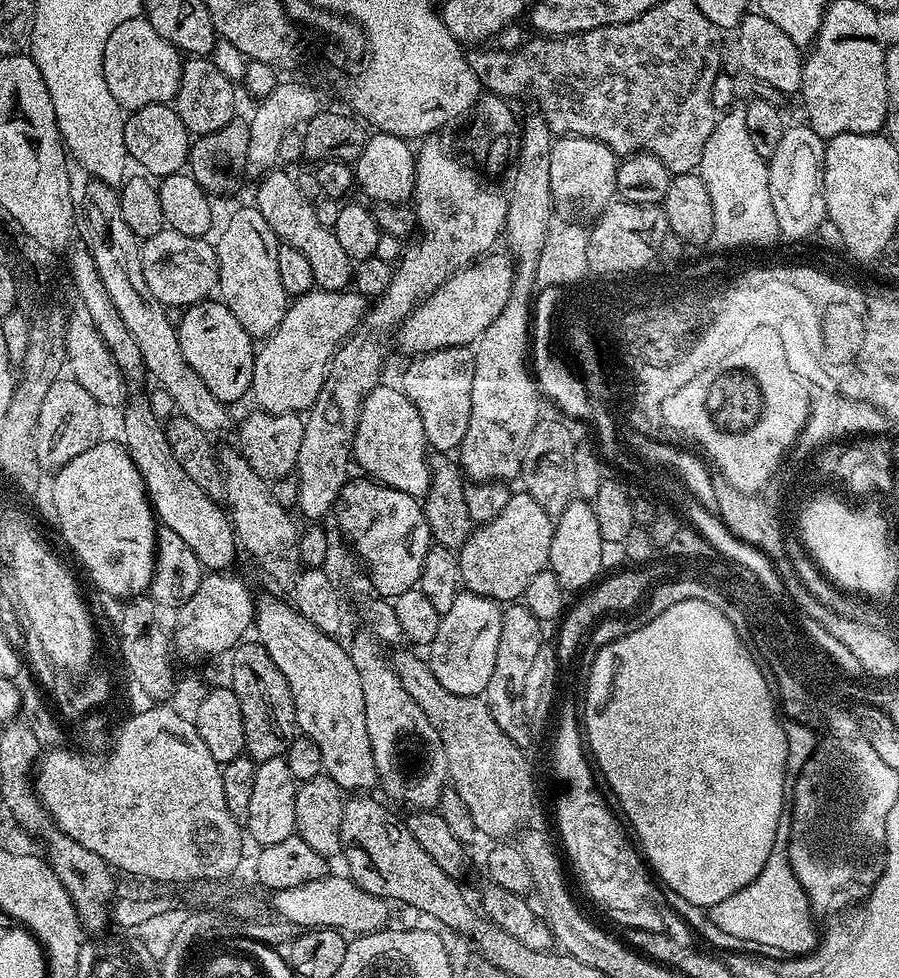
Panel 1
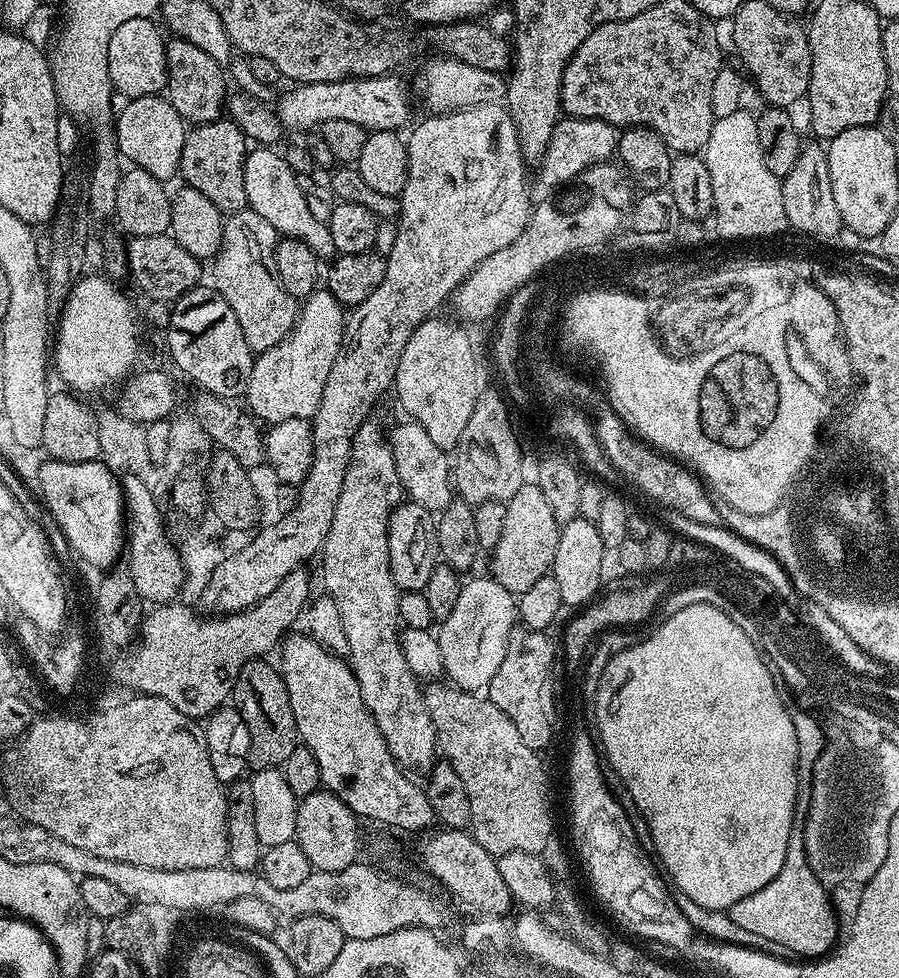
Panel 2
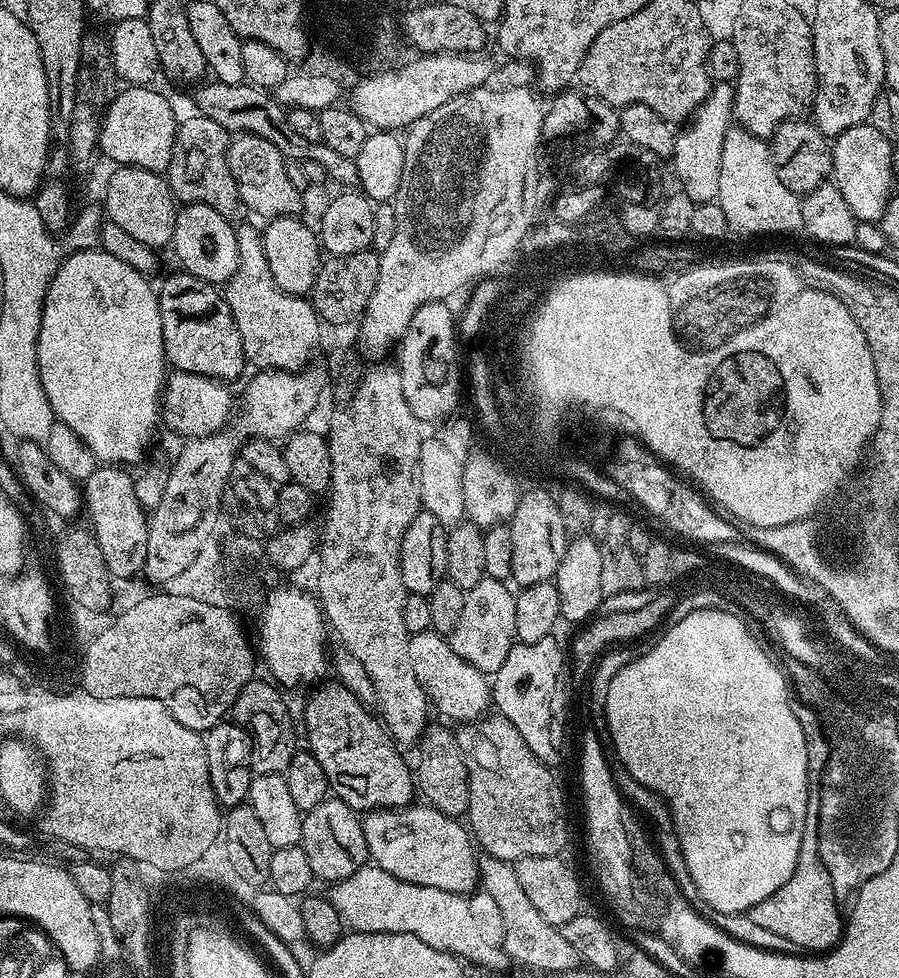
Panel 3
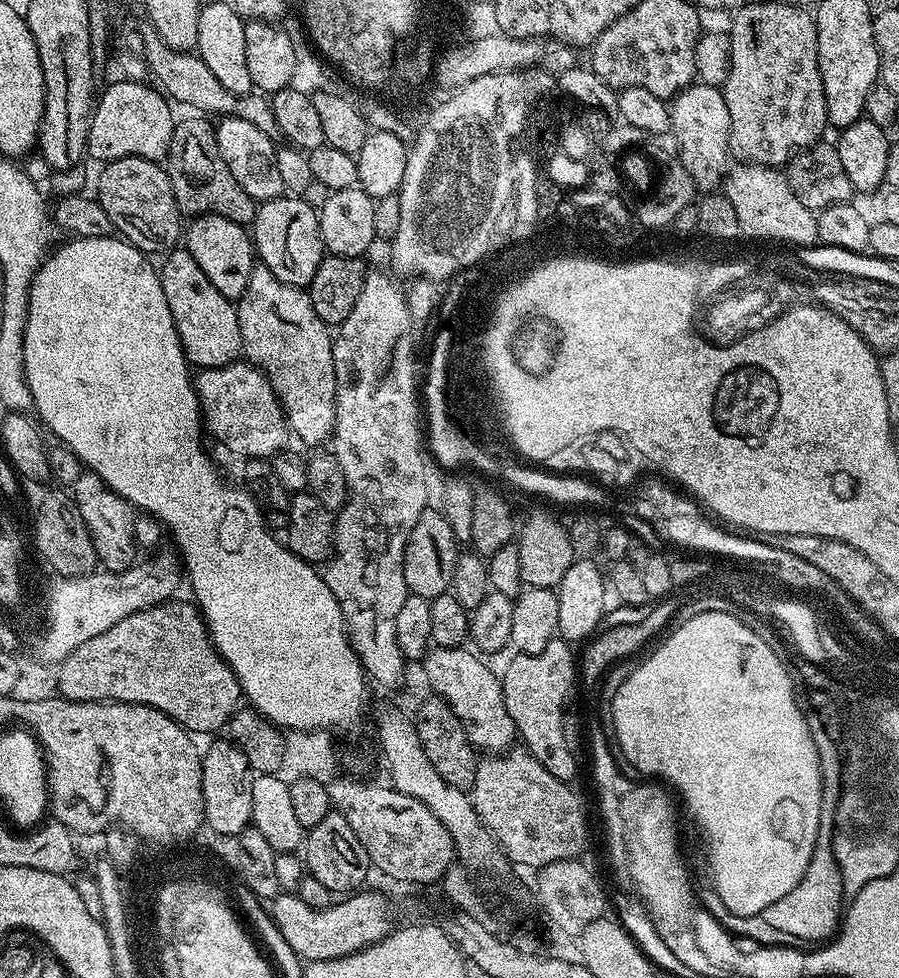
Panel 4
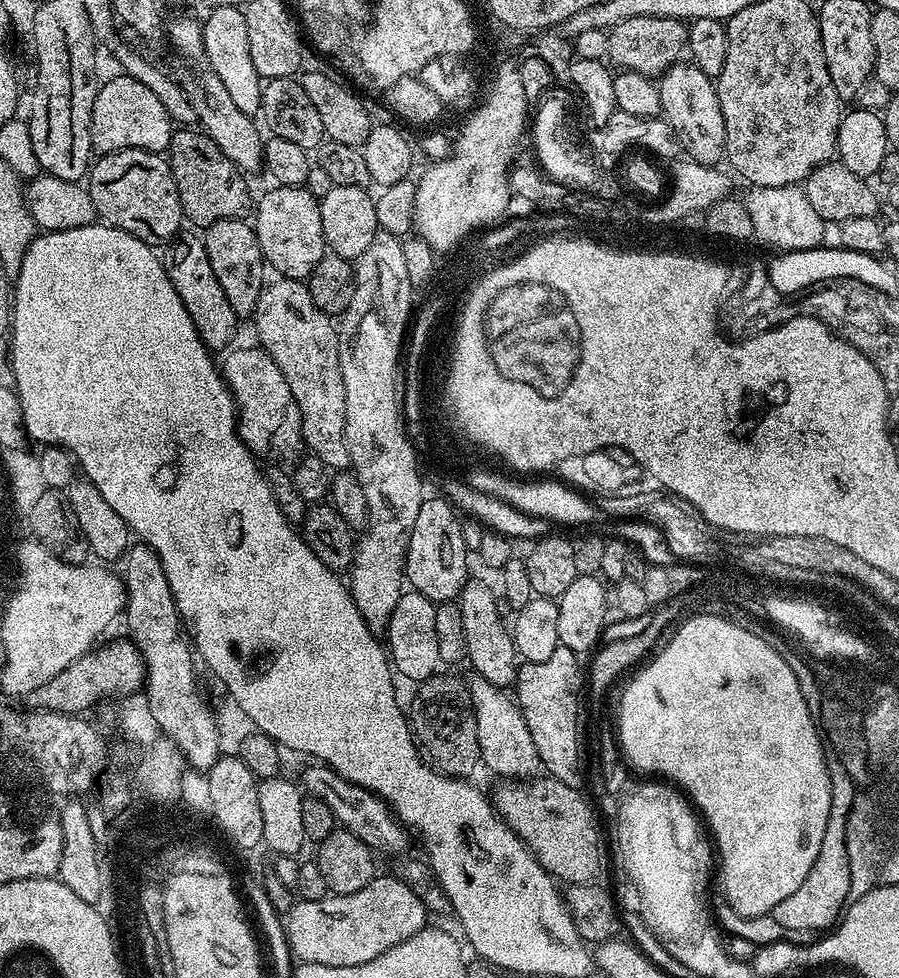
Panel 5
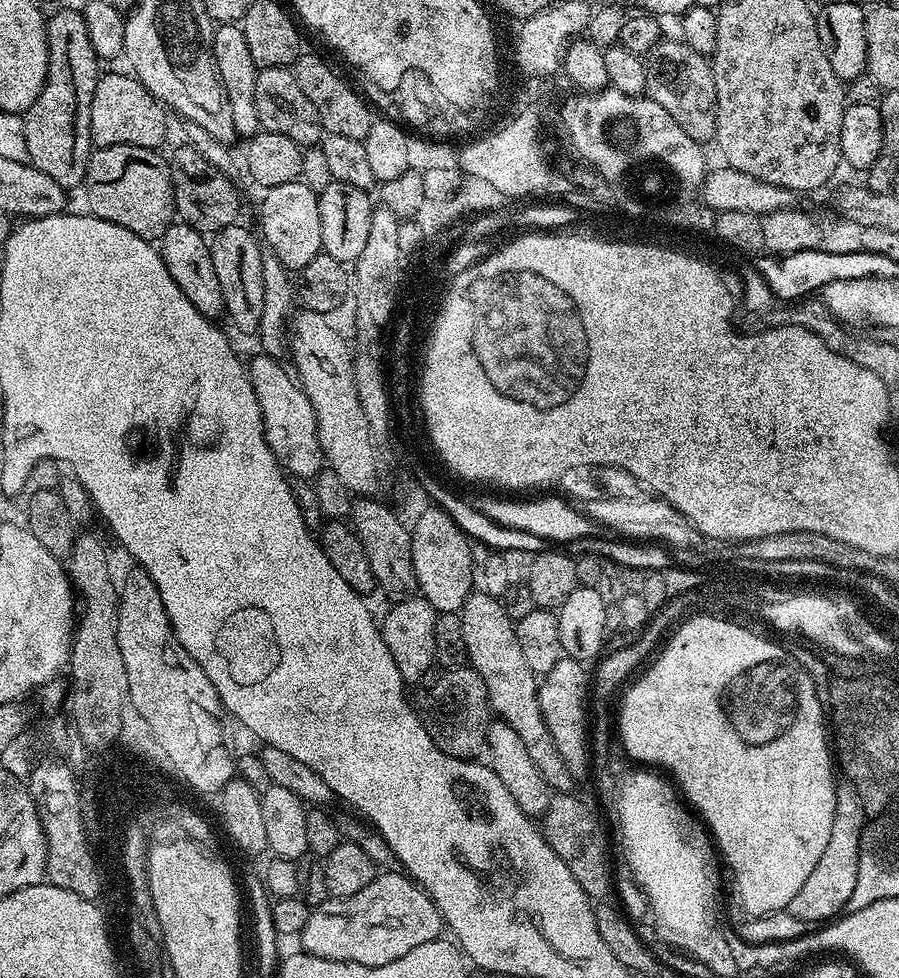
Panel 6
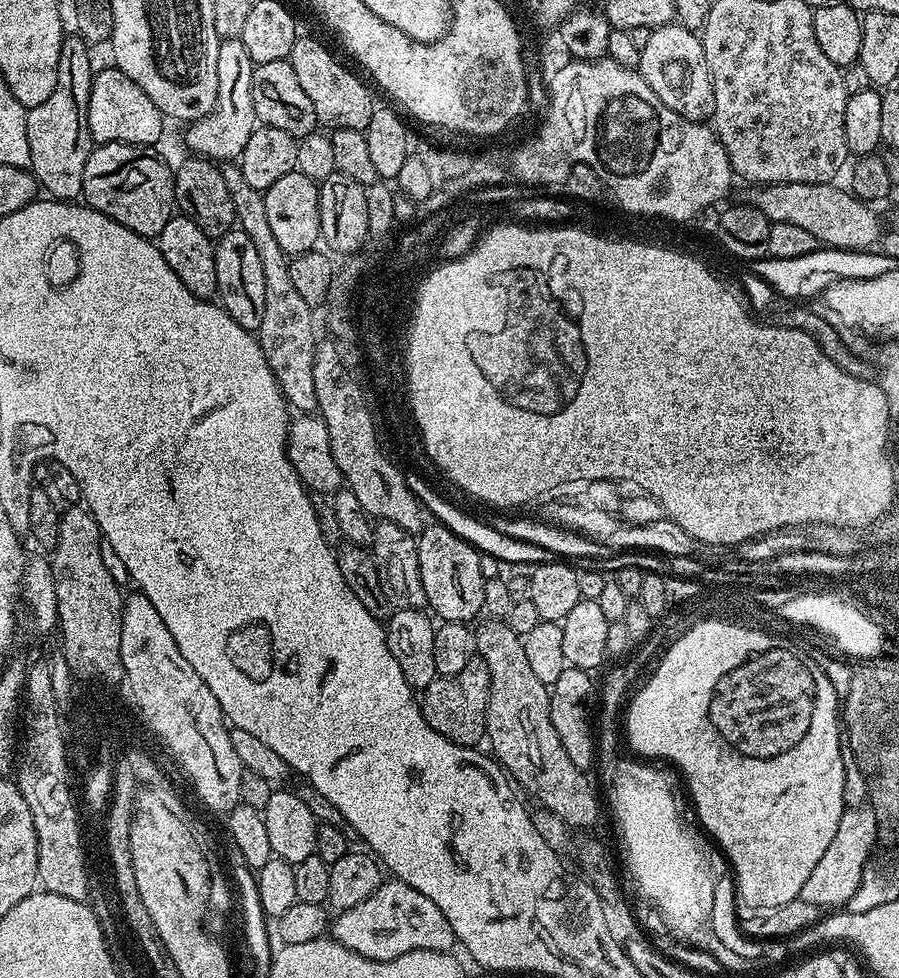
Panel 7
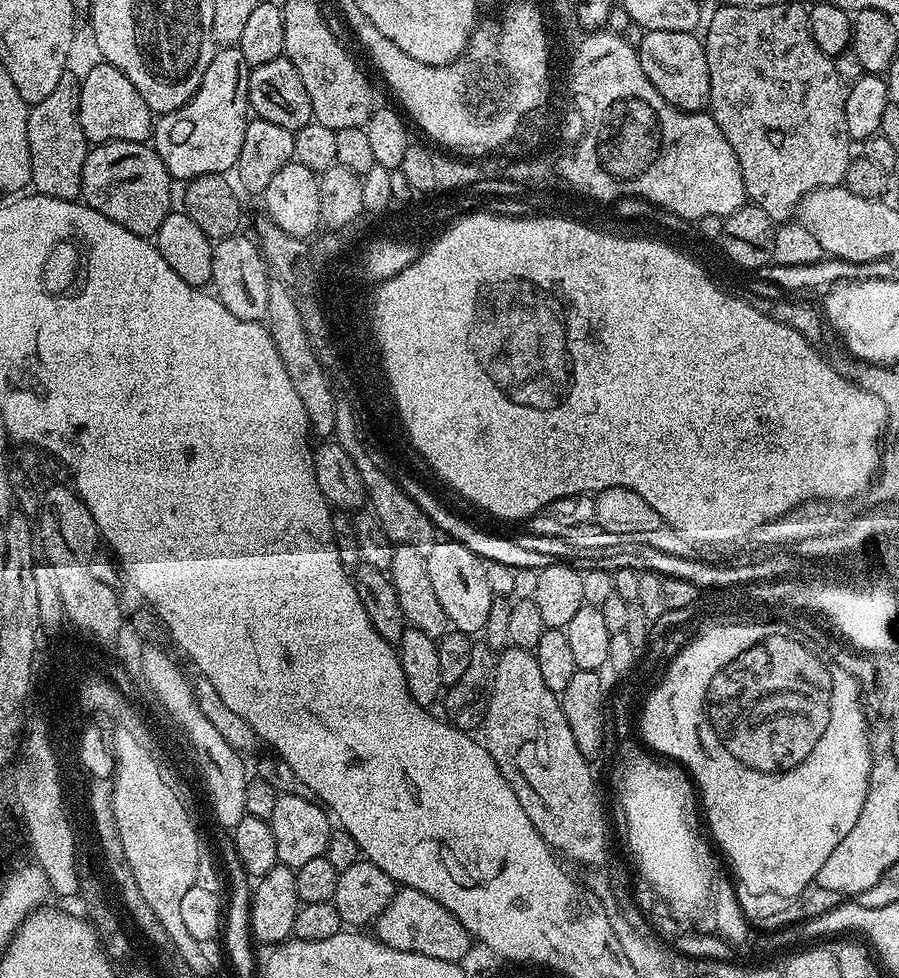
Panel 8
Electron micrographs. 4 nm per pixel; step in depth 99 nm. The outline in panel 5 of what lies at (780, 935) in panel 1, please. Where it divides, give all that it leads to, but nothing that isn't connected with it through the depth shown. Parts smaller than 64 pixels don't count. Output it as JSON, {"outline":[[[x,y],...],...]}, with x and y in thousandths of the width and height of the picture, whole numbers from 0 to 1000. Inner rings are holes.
{"outline":[[[930,814],[923,816],[923,836],[919,840],[919,854],[914,856],[914,869],[910,869],[910,877],[905,877],[905,885],[901,885],[901,894],[897,894],[897,902],[879,914],[879,918],[870,918],[865,926],[857,934],[858,942],[879,949],[912,949],[912,945],[921,945],[921,941],[930,938],[930,928],[934,928],[934,920],[942,923],[941,910],[944,909],[944,899],[949,880],[942,880],[940,875],[921,875],[921,863],[930,863],[938,857],[939,836],[947,814]]]}

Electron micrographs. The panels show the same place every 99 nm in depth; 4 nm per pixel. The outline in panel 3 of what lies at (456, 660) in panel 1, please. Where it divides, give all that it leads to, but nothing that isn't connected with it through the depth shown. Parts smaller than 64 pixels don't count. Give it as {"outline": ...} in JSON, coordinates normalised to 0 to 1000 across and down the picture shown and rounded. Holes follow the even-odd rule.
{"outline":[[[538,590],[536,595],[517,604],[513,633],[498,652],[511,672],[539,689],[551,689],[574,656],[571,602],[562,594]]]}

